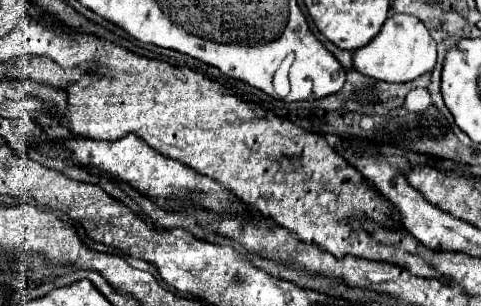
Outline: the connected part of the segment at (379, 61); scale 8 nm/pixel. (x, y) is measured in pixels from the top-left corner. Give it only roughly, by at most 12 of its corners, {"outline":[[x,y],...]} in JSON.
{"outline":[[391,12],[353,52],[375,80],[409,82],[431,72],[435,40],[411,14]]}

